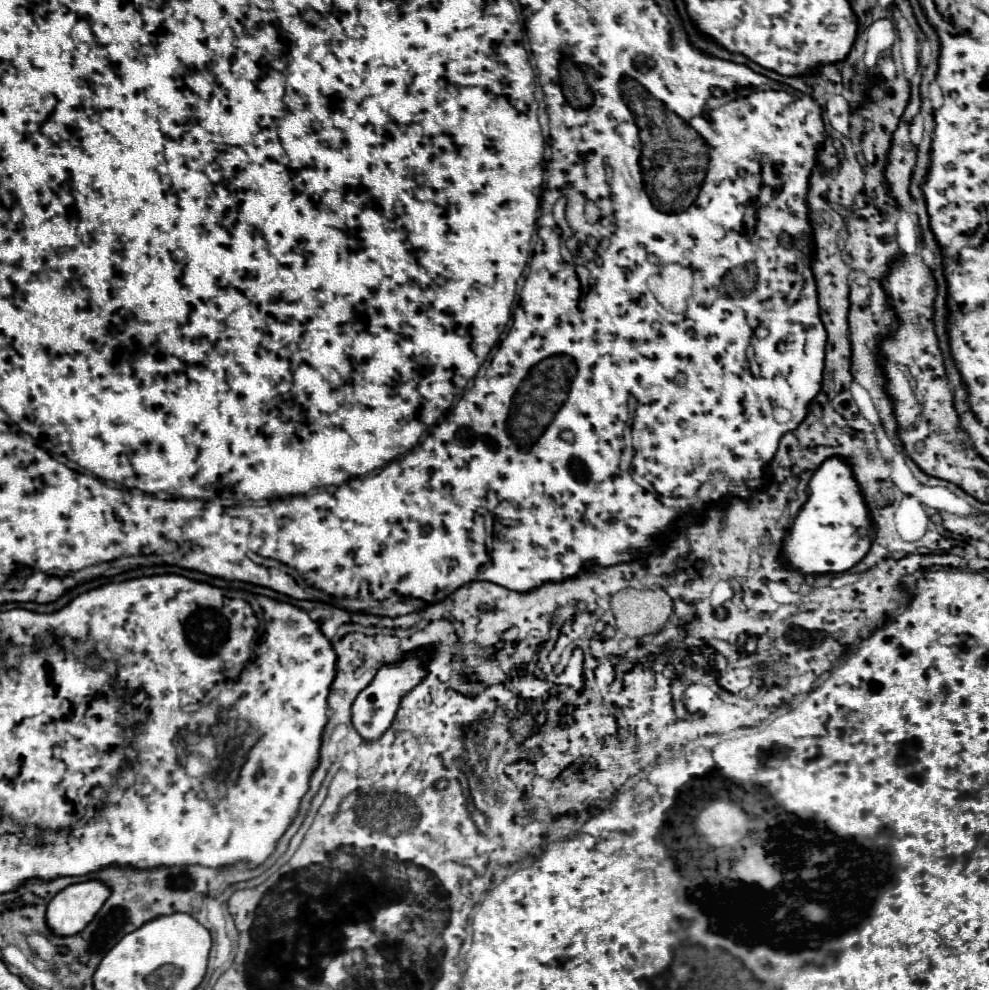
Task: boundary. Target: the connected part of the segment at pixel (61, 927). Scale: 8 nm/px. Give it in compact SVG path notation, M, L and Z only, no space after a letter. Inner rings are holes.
M81 882L61 890L47 906L47 926L55 936L73 936L81 932L99 912L109 896L103 882Z

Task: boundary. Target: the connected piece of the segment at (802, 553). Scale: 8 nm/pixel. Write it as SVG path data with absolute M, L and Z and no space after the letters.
M833 456L825 460L813 474L807 488L807 502L795 516L781 544L779 562L803 576L847 572L867 554L871 546L867 528L871 526L873 524L867 512L867 504L859 484L851 474L851 466L845 460Z

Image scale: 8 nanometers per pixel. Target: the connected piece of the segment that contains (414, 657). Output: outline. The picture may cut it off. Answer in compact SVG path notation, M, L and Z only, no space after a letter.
M413 652L413 654L407 654L405 660L399 664L383 666L373 678L373 682L357 696L357 700L353 702L353 726L363 740L367 742L379 740L383 732L391 726L401 698L425 678L423 660L425 660L425 652Z

